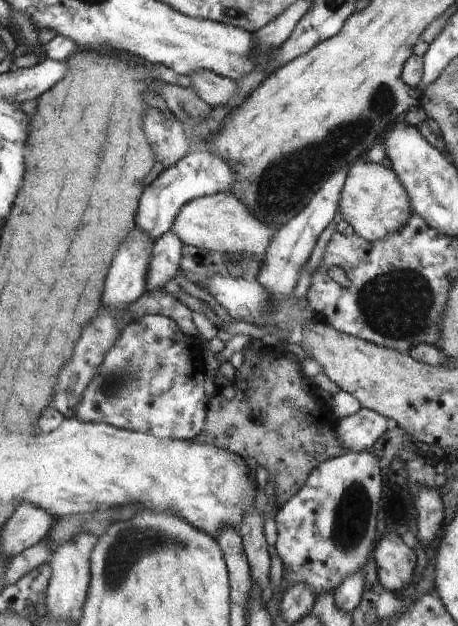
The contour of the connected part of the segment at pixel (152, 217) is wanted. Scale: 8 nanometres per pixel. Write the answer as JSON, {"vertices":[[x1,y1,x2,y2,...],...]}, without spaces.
{"vertices":[[208,150,189,152,178,165,165,168,143,191,138,216,135,218,135,227,148,234,150,240,156,241,174,227,178,215,188,202,217,193,232,193,234,182,236,182,236,172,232,172,232,166,228,166,224,158]]}

